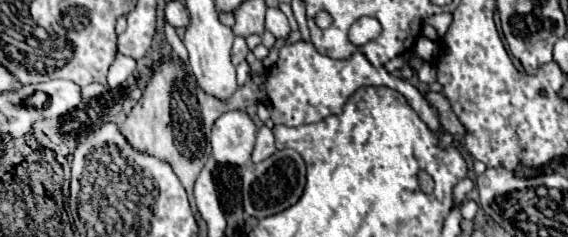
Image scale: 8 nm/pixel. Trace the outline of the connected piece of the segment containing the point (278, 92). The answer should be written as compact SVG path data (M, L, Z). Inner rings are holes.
M286 44L280 48L278 62L266 72L266 96L272 104L272 122L284 126L312 124L324 120L326 116L342 114L342 106L346 104L346 100L362 86L388 86L398 90L408 100L408 104L418 112L418 116L430 126L430 130L442 134L442 146L454 142L450 134L442 132L434 108L410 82L404 82L402 78L388 74L382 66L374 68L362 54L354 54L346 60L332 60L328 56L322 56L314 48L314 44Z

